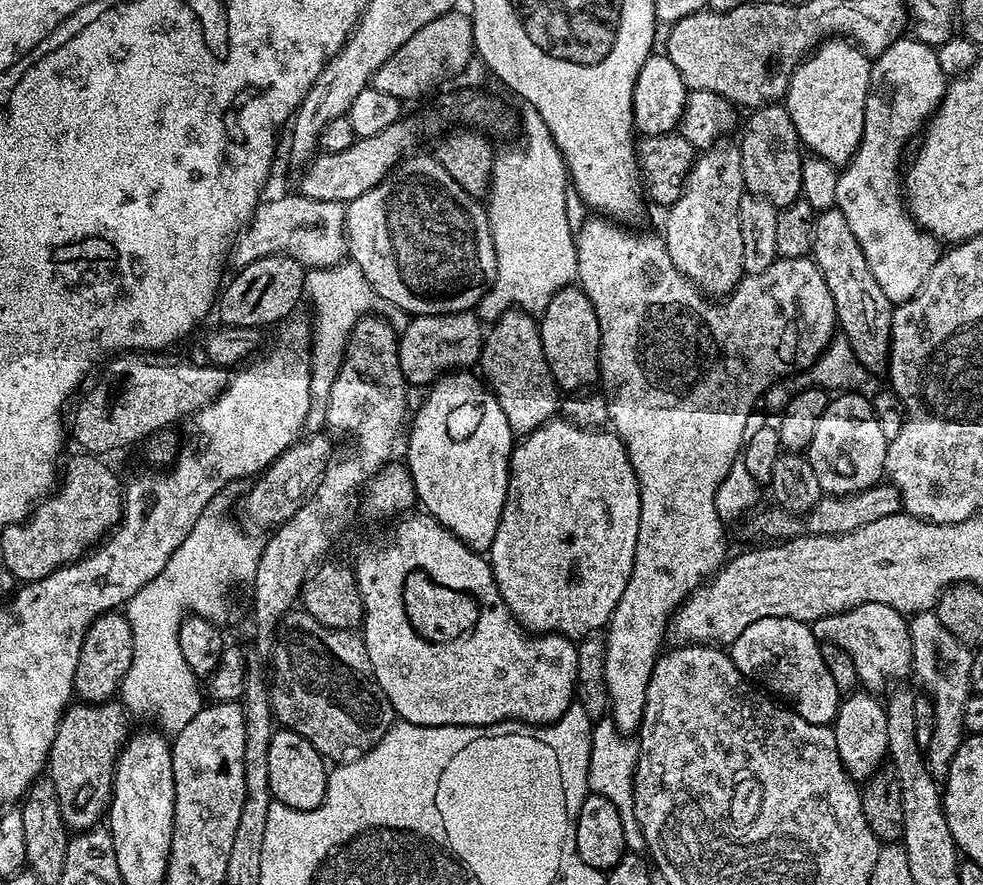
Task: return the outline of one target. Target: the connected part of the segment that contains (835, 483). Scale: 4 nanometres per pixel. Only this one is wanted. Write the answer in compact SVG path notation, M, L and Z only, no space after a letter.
M853 390L829 399L822 418L818 418L818 430L814 430L814 438L806 449L822 492L830 496L849 496L873 488L886 476L884 467L890 438L878 422L873 401L860 394Z

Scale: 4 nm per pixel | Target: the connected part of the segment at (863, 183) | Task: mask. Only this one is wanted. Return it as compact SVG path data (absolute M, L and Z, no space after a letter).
M898 38L883 54L871 61L870 86L866 94L866 110L864 111L864 133L860 145L852 159L843 165L837 178L837 196L835 207L846 214L846 222L850 226L854 238L858 238L858 246L862 246L862 254L866 254L866 262L878 286L882 286L882 294L890 298L893 305L901 304L903 300L914 298L926 282L930 270L940 260L942 255L941 241L924 231L908 211L908 205L902 191L902 164L904 147L908 140L915 141L925 127L926 118L940 105L946 87L946 77L938 62L936 48L932 44L923 44L915 38Z

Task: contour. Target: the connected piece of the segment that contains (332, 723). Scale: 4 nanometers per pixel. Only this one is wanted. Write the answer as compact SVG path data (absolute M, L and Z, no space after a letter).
M293 610L287 612L280 623L276 626L276 639L272 641L272 651L270 653L272 659L272 676L270 672L270 691L272 693L272 714L277 725L294 730L298 734L302 734L302 738L306 738L306 742L310 742L310 746L314 746L314 750L318 750L325 761L328 762L347 762L356 760L360 756L370 751L370 749L387 734L388 729L394 723L394 713L390 702L386 698L386 694L382 694L382 690L378 686L378 682L372 673L370 666L370 654L366 654L366 646L363 639L355 631L346 628L331 628L330 626L322 626L322 622L303 610Z

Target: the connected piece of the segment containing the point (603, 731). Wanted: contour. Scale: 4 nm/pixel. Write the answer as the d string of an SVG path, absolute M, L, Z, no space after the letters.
M603 718L593 723L588 787L591 795L601 796L614 804L614 810L618 812L618 818L622 820L624 847L632 854L645 851L642 826L638 826L634 814L634 774L639 753L639 743L631 735L619 732L612 719Z

